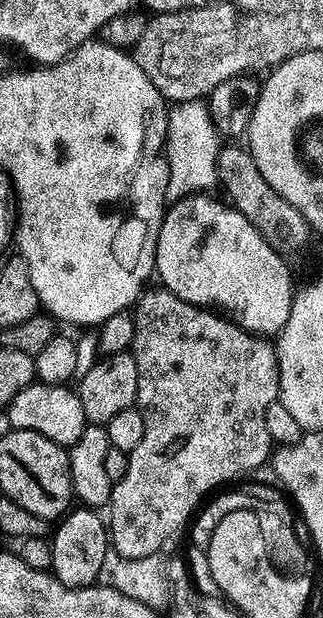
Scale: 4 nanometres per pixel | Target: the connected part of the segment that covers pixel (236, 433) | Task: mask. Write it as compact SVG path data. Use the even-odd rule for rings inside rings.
M166 288L151 289L144 289L143 293L139 295L138 302L133 307L135 335L129 347L129 353L135 357L135 363L137 364L137 396L135 400L137 408L143 413L143 419L145 420L145 436L141 436L141 444L137 444L137 448L133 448L133 452L128 454L125 476L121 476L121 480L112 485L109 503L109 511L111 510L111 518L109 517L109 546L114 553L126 558L144 558L150 554L159 554L162 551L162 546L183 525L184 529L192 521L200 503L212 491L219 488L214 488L214 486L239 478L242 474L247 474L250 470L257 469L266 458L268 461L272 457L273 443L269 436L269 431L265 429L265 412L269 409L269 404L276 402L279 396L279 365L277 364L275 347L266 337L252 334L250 330L243 329L238 322L224 316L222 313L216 312L214 309L189 304L185 300L178 298L171 290Z

